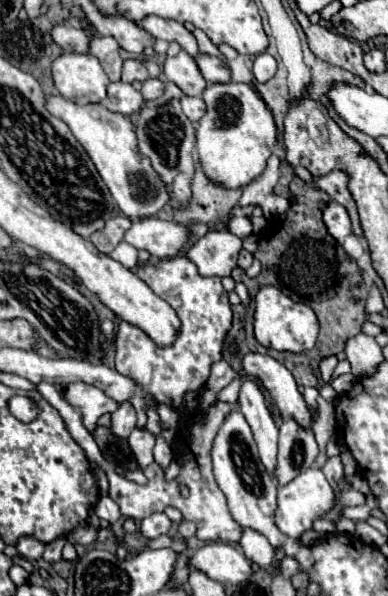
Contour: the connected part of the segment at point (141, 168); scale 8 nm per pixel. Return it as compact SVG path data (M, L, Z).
M48 95L46 109L70 127L72 135L78 139L78 143L90 155L102 181L106 183L106 187L110 189L112 197L116 199L120 211L126 217L134 219L134 217L156 215L170 201L170 193L168 193L164 181L160 181L160 175L152 169L152 163L148 161L148 157L144 157L138 151L136 127L130 121L130 117L126 117L122 113L112 113L112 111L104 109L102 103L78 105L60 95Z

